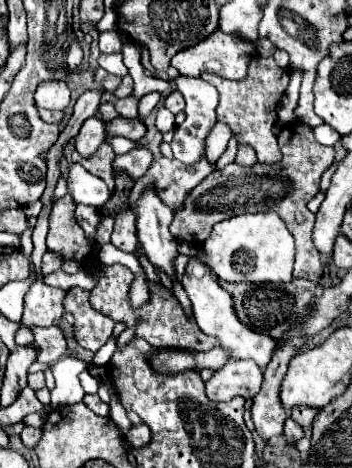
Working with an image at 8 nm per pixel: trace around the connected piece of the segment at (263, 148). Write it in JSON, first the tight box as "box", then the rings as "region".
{"box":[200,55,290,165],"region":[[[258,55],[254,57],[254,61],[250,61],[248,77],[244,81],[230,81],[214,73],[202,73],[200,77],[218,89],[220,93],[220,103],[216,107],[218,121],[226,123],[232,129],[232,135],[238,139],[238,143],[250,145],[256,151],[258,163],[274,165],[282,161],[282,153],[280,153],[280,147],[276,143],[276,135],[272,129],[276,123],[276,107],[288,87],[290,73],[286,69],[280,69],[272,57]]]}

